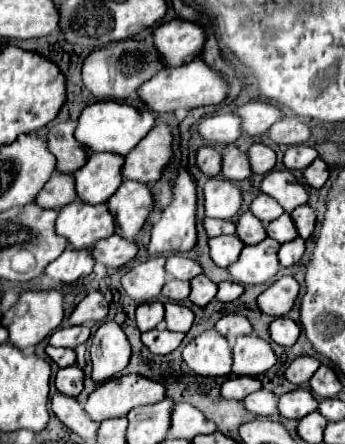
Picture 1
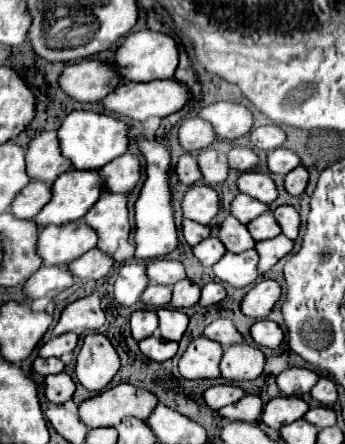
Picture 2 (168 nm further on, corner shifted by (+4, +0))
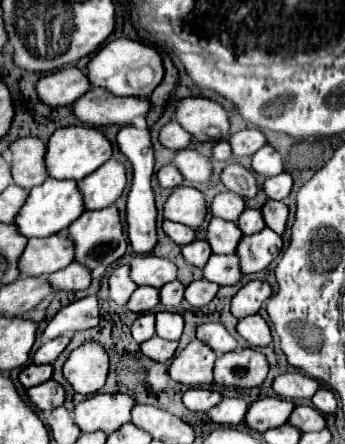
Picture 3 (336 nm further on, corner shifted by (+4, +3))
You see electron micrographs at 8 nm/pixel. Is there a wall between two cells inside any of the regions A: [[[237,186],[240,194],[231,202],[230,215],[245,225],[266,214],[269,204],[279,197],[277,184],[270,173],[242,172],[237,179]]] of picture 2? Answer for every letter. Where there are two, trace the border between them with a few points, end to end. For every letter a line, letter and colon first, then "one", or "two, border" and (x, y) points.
A: two, border (240, 193), (246, 193), (268, 205)

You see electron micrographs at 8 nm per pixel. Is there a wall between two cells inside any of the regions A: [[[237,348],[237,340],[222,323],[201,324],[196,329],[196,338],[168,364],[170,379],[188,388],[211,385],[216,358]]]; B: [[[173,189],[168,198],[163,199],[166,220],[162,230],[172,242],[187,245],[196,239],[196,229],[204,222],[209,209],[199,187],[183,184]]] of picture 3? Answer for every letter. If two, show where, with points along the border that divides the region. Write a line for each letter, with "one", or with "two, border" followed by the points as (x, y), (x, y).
A: two, border (195, 338), (204, 342), (217, 356)
B: two, border (166, 220), (180, 222), (195, 230)

